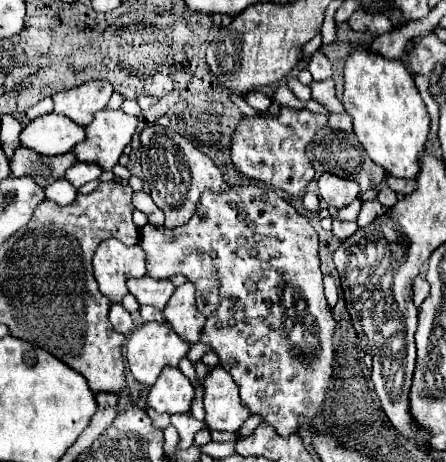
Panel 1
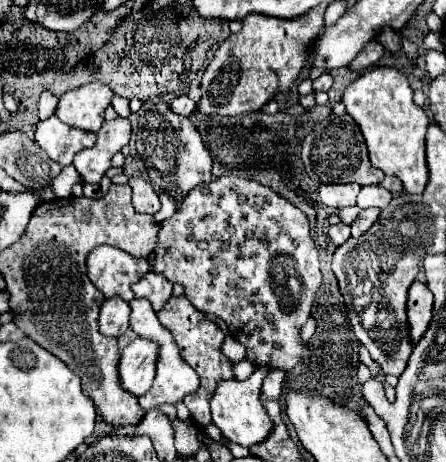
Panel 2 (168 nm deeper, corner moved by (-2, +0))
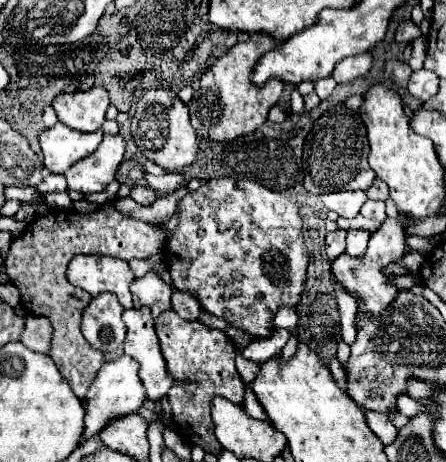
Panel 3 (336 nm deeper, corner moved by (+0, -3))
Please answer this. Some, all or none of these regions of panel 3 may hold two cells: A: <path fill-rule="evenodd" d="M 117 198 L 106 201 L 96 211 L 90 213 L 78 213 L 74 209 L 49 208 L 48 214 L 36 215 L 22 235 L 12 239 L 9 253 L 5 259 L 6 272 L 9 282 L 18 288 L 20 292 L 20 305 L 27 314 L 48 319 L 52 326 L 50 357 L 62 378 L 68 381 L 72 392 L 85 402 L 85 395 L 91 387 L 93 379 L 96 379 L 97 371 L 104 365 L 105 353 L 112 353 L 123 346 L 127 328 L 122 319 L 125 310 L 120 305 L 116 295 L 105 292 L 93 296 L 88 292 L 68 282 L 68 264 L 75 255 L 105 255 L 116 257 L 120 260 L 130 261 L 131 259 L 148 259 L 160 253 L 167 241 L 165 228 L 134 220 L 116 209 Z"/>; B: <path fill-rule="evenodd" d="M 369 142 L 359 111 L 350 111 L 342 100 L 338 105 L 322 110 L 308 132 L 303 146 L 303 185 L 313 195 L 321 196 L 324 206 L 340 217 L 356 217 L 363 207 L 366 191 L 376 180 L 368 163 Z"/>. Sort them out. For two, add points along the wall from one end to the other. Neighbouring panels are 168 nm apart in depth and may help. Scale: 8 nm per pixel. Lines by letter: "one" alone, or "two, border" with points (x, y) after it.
A: two, border (93, 296), (83, 309), (80, 330), (84, 338), (94, 348), (101, 350), (104, 354)
B: two, border (365, 192), (360, 189), (344, 189), (324, 193), (321, 196)

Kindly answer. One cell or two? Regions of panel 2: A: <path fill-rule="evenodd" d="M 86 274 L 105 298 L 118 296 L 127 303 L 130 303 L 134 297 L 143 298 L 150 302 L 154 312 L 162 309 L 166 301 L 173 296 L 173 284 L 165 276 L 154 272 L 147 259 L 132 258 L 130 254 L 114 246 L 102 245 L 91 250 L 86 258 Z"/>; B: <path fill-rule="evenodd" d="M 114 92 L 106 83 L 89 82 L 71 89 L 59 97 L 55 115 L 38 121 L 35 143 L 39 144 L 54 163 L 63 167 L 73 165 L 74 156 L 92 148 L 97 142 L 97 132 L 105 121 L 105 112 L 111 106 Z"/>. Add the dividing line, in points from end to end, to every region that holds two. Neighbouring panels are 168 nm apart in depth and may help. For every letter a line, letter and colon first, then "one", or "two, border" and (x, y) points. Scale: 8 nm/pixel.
A: two, border (151, 268), (131, 286), (132, 293), (135, 296)
B: two, border (54, 115), (69, 126), (96, 133)

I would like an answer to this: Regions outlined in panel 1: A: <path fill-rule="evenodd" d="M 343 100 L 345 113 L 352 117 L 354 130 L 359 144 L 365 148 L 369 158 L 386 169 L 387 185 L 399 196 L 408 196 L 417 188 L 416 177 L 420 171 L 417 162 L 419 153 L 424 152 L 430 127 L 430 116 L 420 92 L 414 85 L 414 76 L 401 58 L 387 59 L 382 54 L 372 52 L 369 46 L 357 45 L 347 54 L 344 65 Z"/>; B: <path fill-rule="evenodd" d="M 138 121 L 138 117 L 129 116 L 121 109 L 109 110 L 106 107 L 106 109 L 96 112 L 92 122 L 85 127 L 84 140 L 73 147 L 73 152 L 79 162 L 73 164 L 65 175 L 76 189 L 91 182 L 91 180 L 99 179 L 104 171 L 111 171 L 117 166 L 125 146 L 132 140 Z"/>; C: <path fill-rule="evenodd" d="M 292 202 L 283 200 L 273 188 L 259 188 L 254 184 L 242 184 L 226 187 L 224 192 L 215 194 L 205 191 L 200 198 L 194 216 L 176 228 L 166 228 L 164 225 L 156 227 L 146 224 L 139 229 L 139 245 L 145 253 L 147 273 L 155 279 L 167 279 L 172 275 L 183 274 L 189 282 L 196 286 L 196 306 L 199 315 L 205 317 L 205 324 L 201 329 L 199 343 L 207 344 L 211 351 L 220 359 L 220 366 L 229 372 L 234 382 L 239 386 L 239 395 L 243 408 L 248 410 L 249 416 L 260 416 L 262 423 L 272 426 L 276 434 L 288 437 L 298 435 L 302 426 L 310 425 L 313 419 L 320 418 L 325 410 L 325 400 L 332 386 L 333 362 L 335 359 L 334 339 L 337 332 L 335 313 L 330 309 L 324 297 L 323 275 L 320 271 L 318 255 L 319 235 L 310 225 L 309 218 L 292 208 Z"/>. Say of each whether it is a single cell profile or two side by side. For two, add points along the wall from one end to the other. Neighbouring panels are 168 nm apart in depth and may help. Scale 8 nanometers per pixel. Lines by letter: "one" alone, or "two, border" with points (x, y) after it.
A: two, border (387, 175), (401, 177), (415, 179)
B: two, border (79, 162), (90, 161), (98, 164), (105, 170)
C: one

